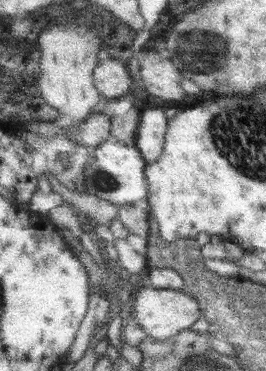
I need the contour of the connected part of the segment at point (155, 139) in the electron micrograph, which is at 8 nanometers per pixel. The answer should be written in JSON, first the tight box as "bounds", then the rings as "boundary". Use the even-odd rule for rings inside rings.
{"bounds":[135,109,168,164],"boundary":[[[147,109],[140,115],[135,145],[147,164],[157,161],[162,154],[168,121],[161,109]]]}

